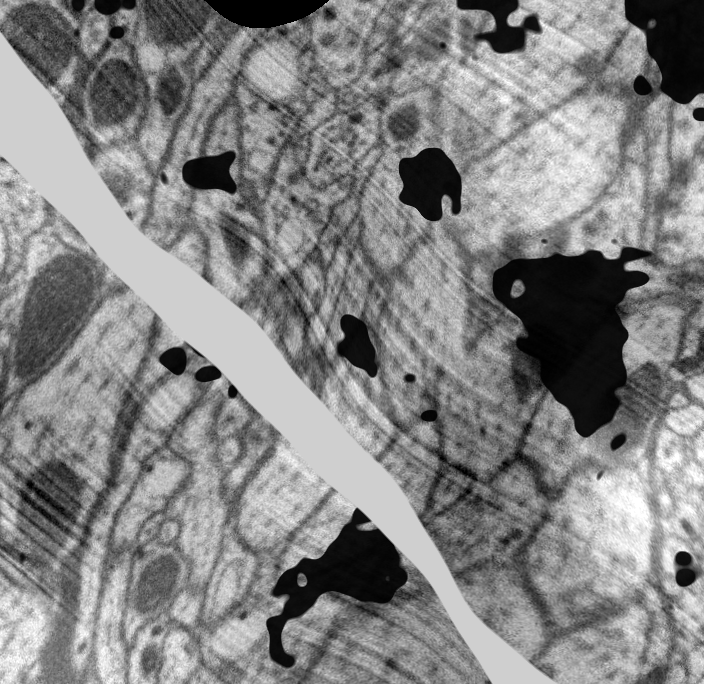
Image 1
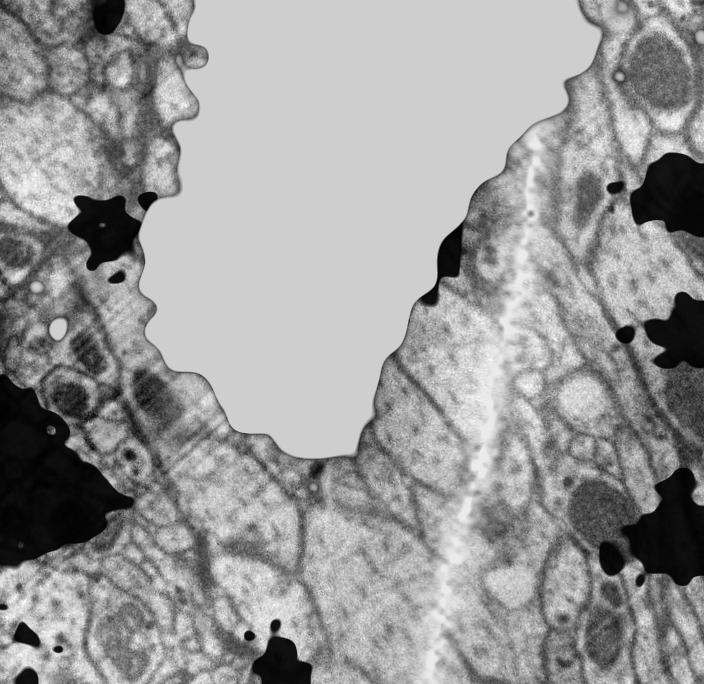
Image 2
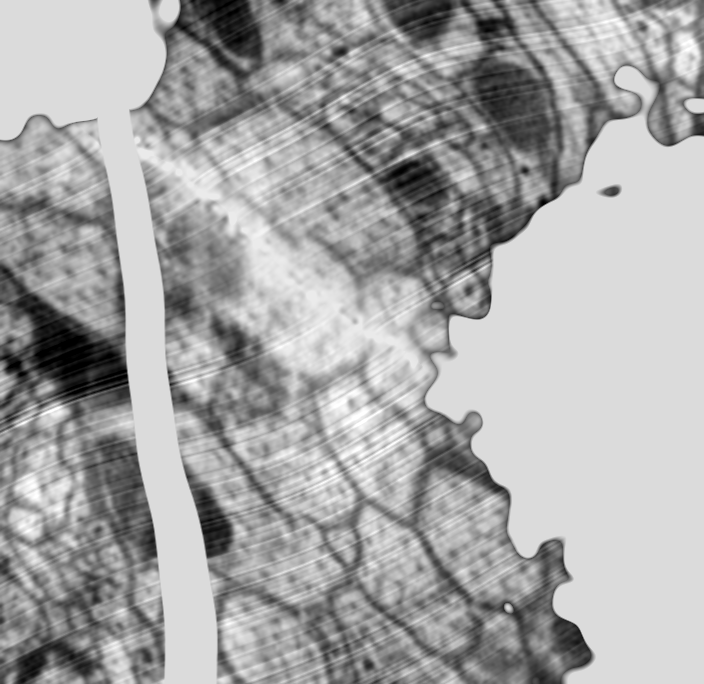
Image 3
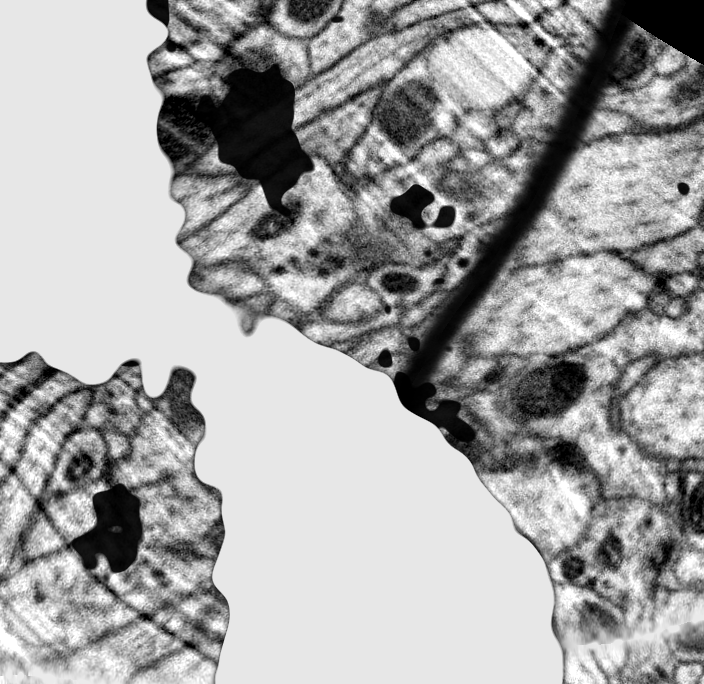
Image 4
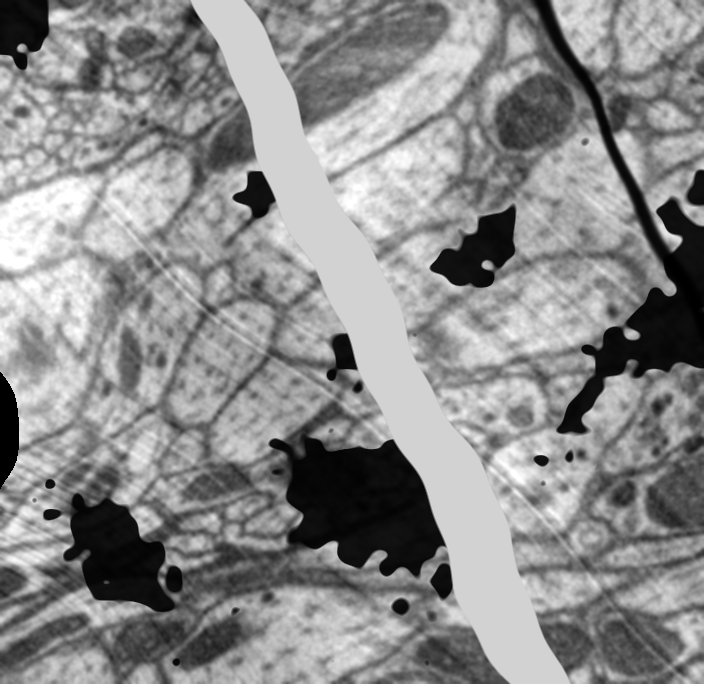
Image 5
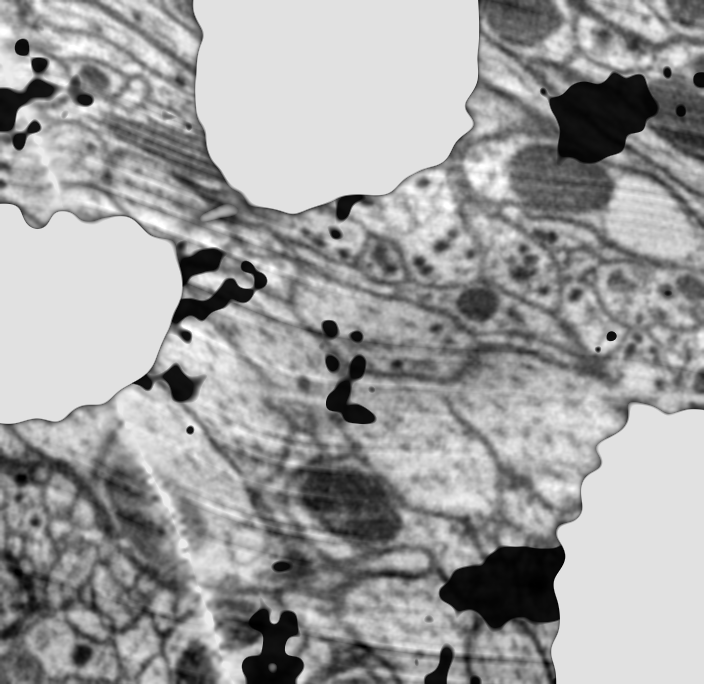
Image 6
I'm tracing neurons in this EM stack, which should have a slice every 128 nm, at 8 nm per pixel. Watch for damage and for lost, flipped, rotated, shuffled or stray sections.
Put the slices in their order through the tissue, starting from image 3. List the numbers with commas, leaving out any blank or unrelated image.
3, 5, 6, 4, 1, 2

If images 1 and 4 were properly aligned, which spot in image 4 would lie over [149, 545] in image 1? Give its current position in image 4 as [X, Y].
[129, 383]

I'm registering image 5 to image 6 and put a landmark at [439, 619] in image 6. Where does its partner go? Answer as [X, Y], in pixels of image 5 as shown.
[595, 36]

